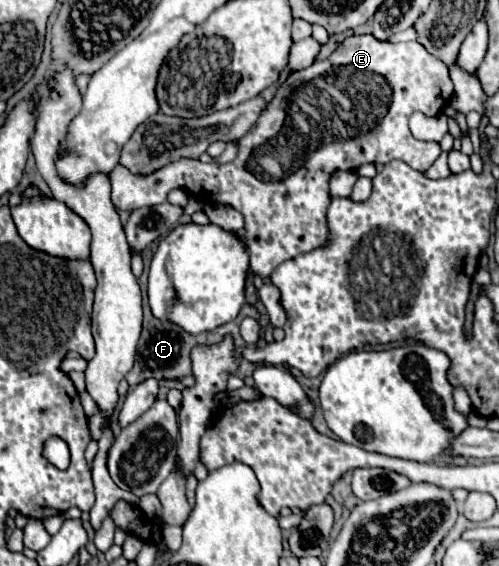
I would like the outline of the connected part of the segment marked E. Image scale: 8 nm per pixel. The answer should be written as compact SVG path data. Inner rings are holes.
M374 36L346 38L340 48L326 60L318 60L312 68L292 74L276 94L276 100L262 112L256 128L238 140L238 156L228 164L178 160L164 168L142 176L132 174L124 166L116 166L108 178L112 184L112 204L118 210L132 212L142 206L156 206L166 202L166 196L174 188L182 188L198 200L232 206L244 216L246 244L250 252L250 266L254 274L268 278L270 272L284 260L296 258L302 252L322 248L330 240L326 210L330 204L328 180L336 170L356 170L362 164L388 164L390 160L402 160L418 172L428 170L440 156L440 144L416 140L408 128L412 112L420 110L426 116L438 116L452 98L452 80L448 68L428 54L418 42L390 44L380 42Z

